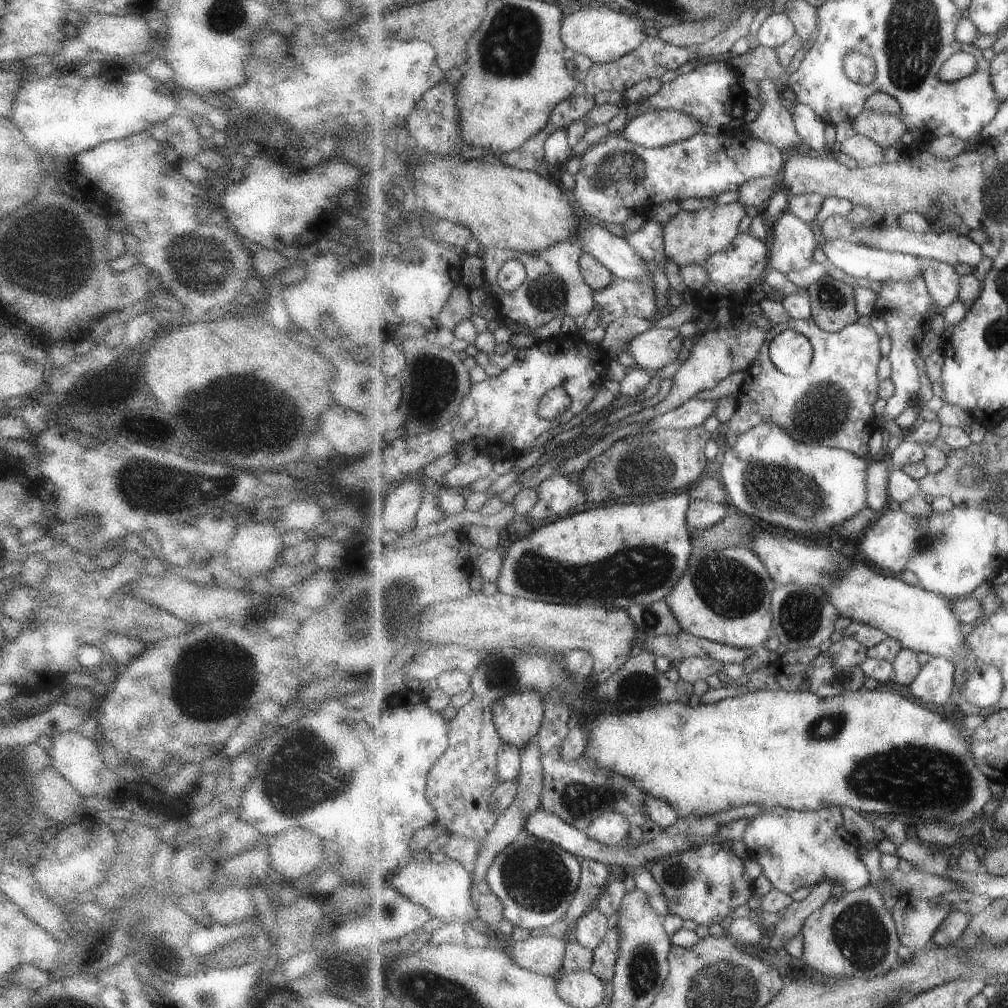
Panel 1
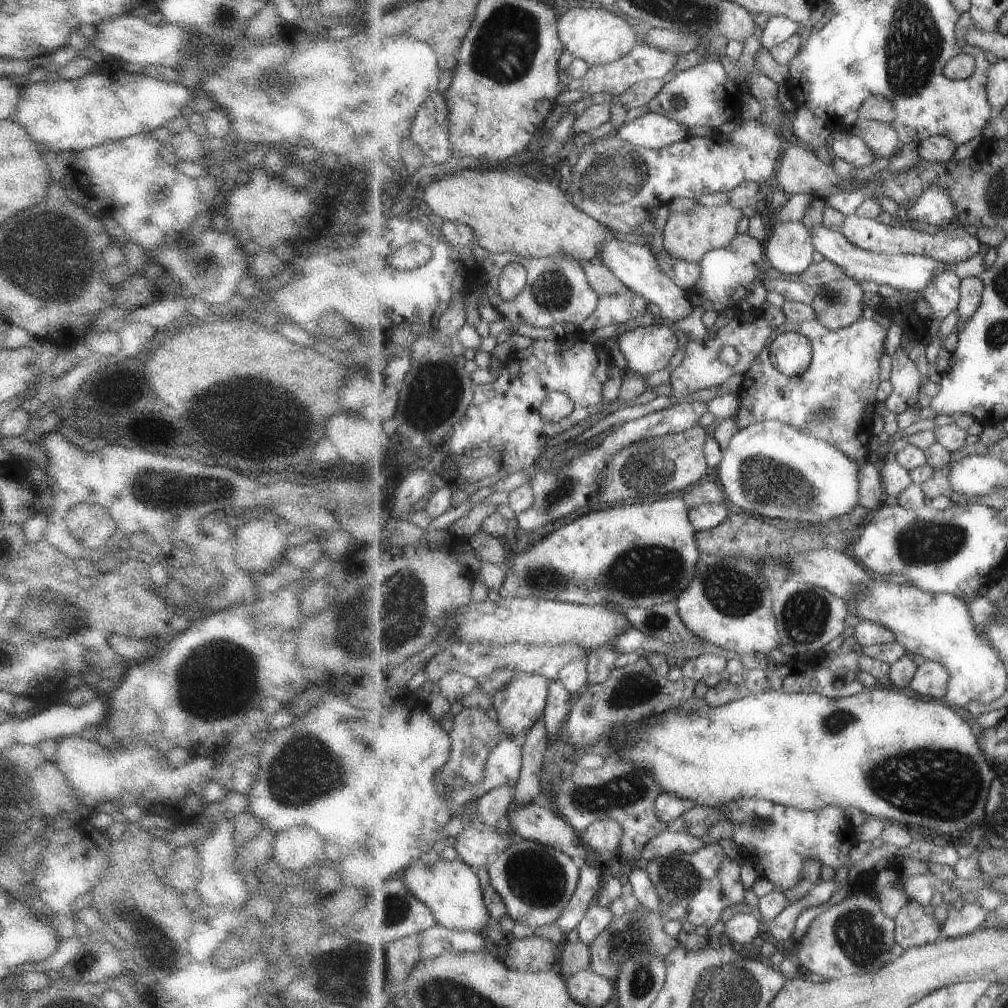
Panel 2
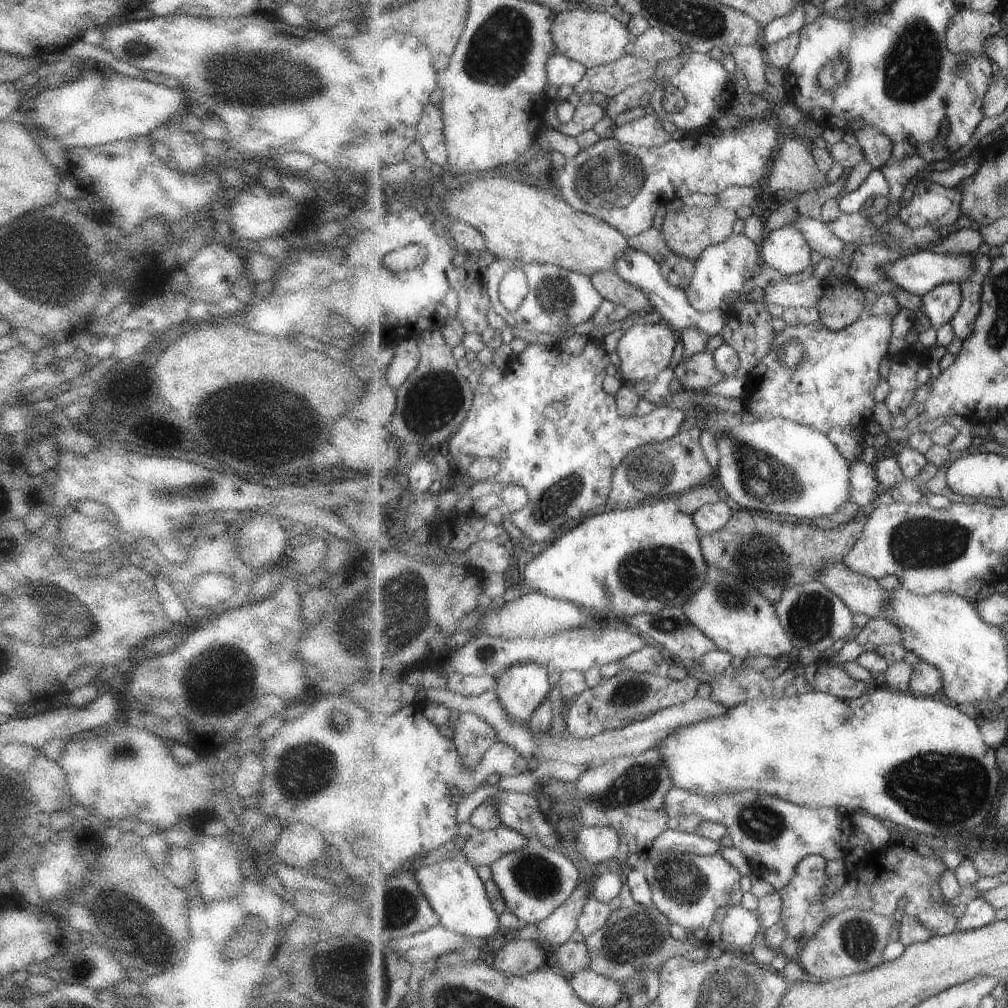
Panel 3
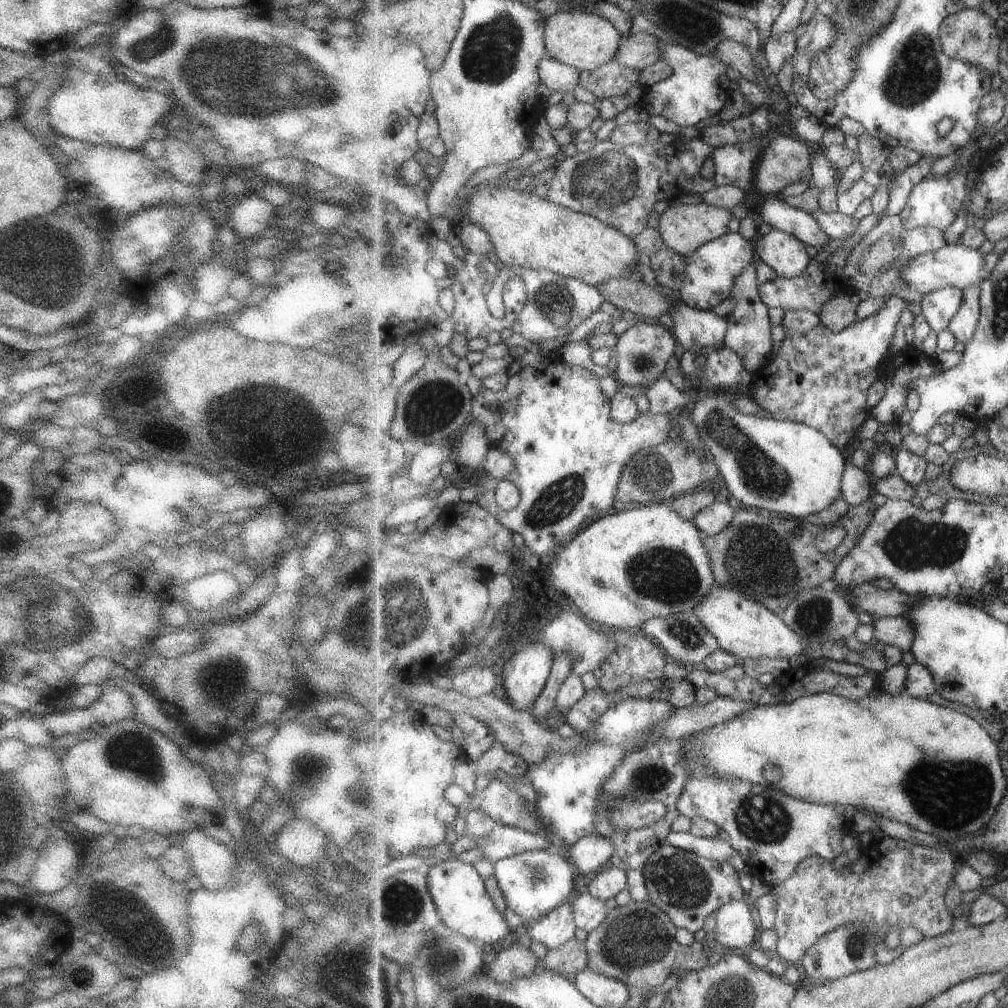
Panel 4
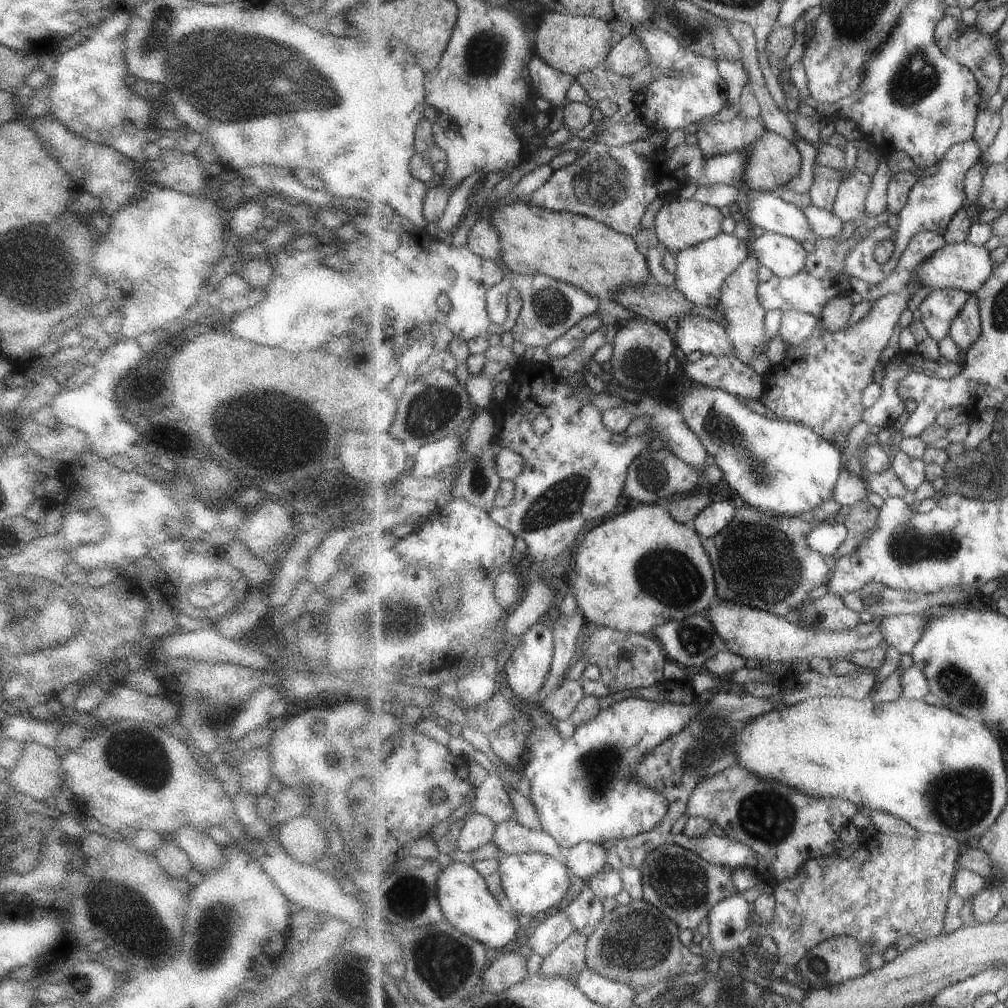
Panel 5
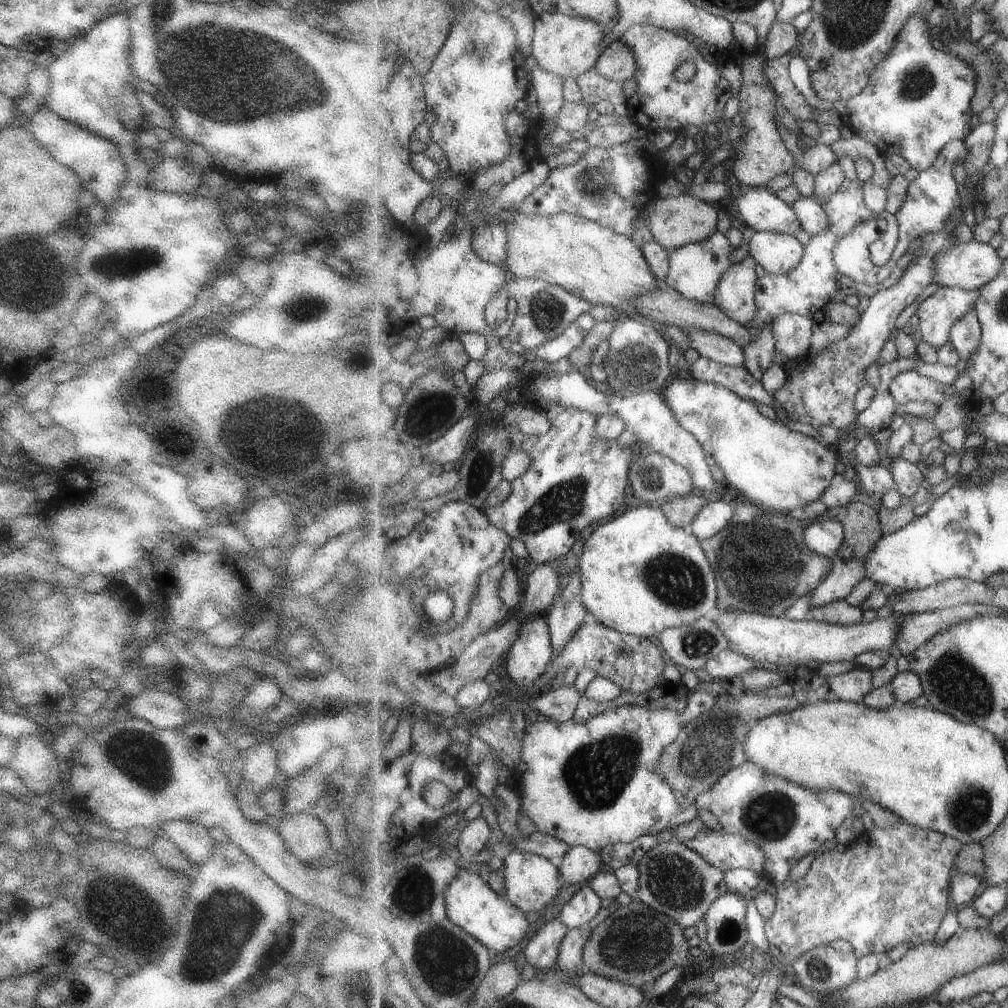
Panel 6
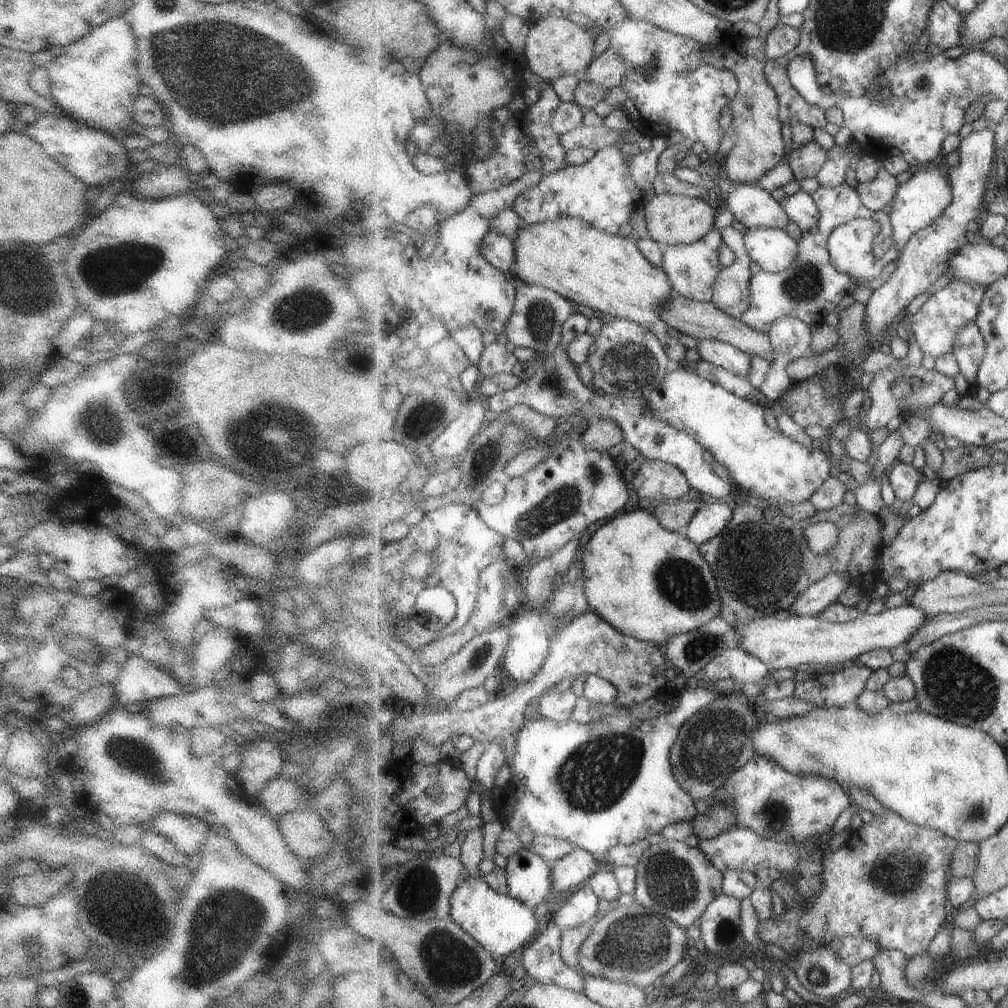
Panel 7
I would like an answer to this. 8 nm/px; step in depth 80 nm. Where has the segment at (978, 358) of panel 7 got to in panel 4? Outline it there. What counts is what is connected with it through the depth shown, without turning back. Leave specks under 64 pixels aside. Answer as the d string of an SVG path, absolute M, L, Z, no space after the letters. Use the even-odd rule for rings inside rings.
M981 284L969 286L964 290L964 294L964 304L960 312L957 312L957 315L953 318L948 330L953 332L957 341L965 346L977 334L981 316Z

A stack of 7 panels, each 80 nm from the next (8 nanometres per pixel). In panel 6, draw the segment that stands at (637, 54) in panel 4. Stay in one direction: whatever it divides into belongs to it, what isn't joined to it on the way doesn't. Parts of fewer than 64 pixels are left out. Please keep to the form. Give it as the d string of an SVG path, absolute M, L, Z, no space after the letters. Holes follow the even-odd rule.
M616 39L603 52L593 70L613 82L625 82L635 77L637 60L633 50L625 42Z

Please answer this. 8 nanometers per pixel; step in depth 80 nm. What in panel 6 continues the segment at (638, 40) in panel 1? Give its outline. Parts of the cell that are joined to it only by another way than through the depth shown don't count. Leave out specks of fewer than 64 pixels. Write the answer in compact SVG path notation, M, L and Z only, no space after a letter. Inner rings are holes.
M547 13L535 17L535 33L533 34L531 52L537 68L561 76L575 78L592 70L605 52L605 35L607 29L597 22L579 16L567 16L559 13Z

